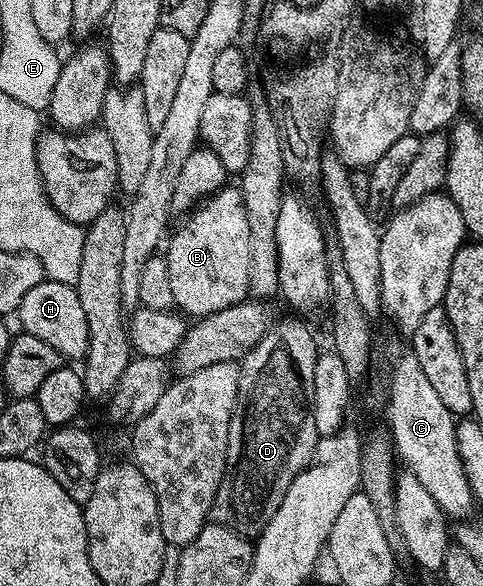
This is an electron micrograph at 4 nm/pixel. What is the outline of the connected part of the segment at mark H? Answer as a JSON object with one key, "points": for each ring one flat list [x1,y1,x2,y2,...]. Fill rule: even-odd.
{"points":[[47,278,27,291,18,309,20,324,25,333,34,338,42,338,49,346,54,346,65,361,80,362,88,353,90,330,86,326,86,314,82,302,78,302,78,293,71,284,54,282],[76,360,76,361,72,361]]}

